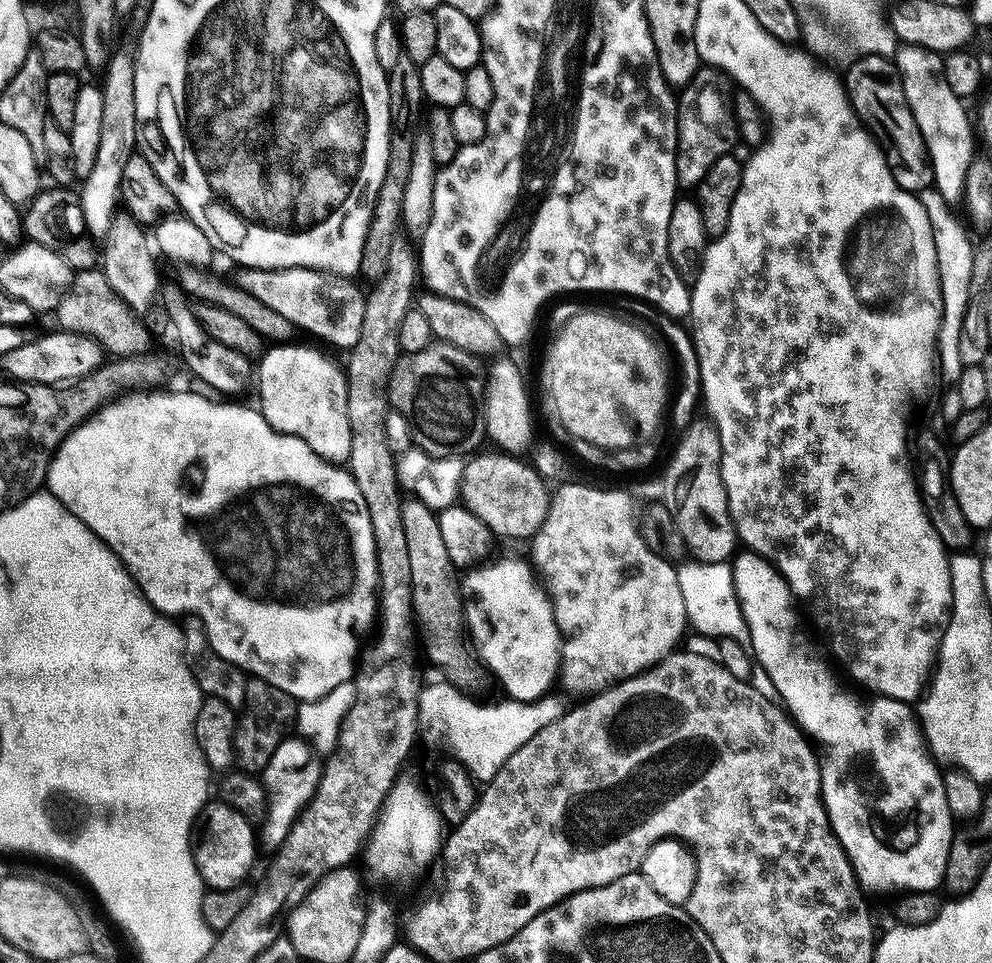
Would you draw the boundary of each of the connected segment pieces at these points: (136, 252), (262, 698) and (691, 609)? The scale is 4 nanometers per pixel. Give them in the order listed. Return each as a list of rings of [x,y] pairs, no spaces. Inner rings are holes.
[[[117,214],[110,222],[106,237],[104,256],[102,252],[102,271],[113,294],[136,314],[149,312],[158,300],[160,280],[156,277],[156,264],[152,261],[153,249],[144,238],[145,229],[136,219],[127,214]],[[148,244],[149,248],[148,249]],[[156,287],[157,292],[156,292]]]
[[[249,679],[246,686],[244,707],[236,721],[236,764],[244,767],[248,774],[263,773],[265,766],[274,758],[274,750],[296,728],[297,701],[290,694],[270,686],[270,682]],[[290,731],[291,732],[288,732]]]
[[[681,563],[676,568],[678,590],[682,590],[682,602],[686,606],[688,624],[696,627],[704,636],[721,636],[724,640],[737,640],[738,643],[747,645],[750,640],[748,627],[734,590],[731,563],[688,563]]]

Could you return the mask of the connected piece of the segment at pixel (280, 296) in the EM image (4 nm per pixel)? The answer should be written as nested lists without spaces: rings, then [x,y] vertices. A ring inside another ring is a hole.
[[[244,268],[242,287],[258,302],[270,306],[277,314],[282,314],[286,322],[292,324],[293,329],[309,332],[336,348],[351,350],[362,334],[362,318],[364,317],[365,293],[360,293],[361,285],[343,276],[334,276],[326,272],[318,272],[315,268]]]

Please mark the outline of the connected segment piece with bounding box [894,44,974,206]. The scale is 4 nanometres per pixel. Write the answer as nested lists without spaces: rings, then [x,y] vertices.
[[[900,44],[894,52],[894,63],[896,71],[900,73],[906,102],[926,142],[926,150],[932,163],[932,183],[949,206],[956,206],[959,200],[961,203],[965,199],[970,173],[974,168],[974,126],[970,116],[968,120],[968,112],[964,109],[965,101],[958,94],[954,94],[954,90],[950,90],[946,82],[944,59],[939,52],[931,52],[913,44]]]

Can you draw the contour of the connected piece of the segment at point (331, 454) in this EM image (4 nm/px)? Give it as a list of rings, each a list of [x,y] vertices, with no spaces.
[[[280,342],[259,357],[254,384],[260,387],[258,410],[275,432],[297,436],[314,454],[343,465],[350,454],[348,377],[324,352],[308,344]]]

